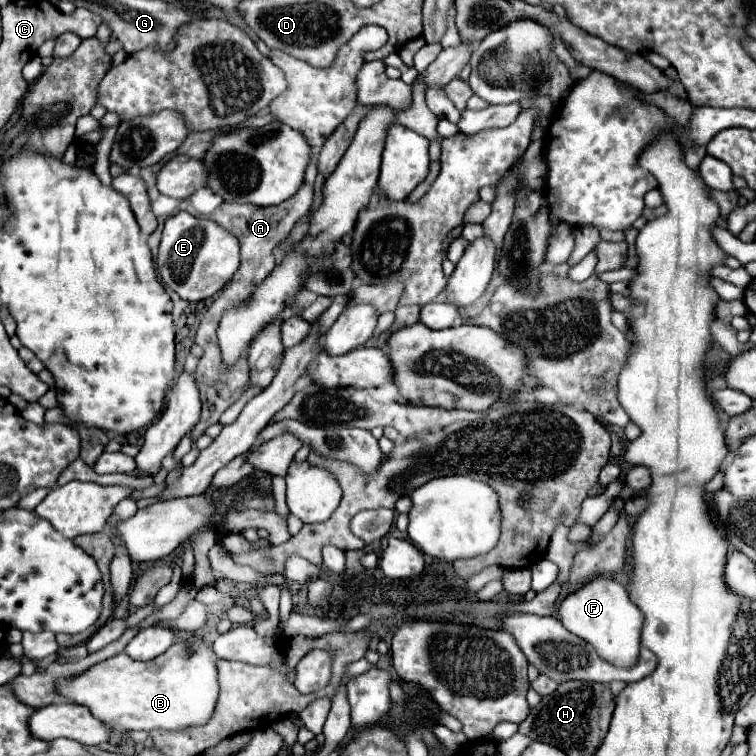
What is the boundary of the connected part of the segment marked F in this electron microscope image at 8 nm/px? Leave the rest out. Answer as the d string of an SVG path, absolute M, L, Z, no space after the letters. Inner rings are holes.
M610 576L592 578L590 582L586 582L582 588L568 594L560 602L558 614L566 630L590 642L598 650L598 654L602 654L606 660L616 662L618 666L630 666L636 662L644 616L630 602L626 588L614 578Z

